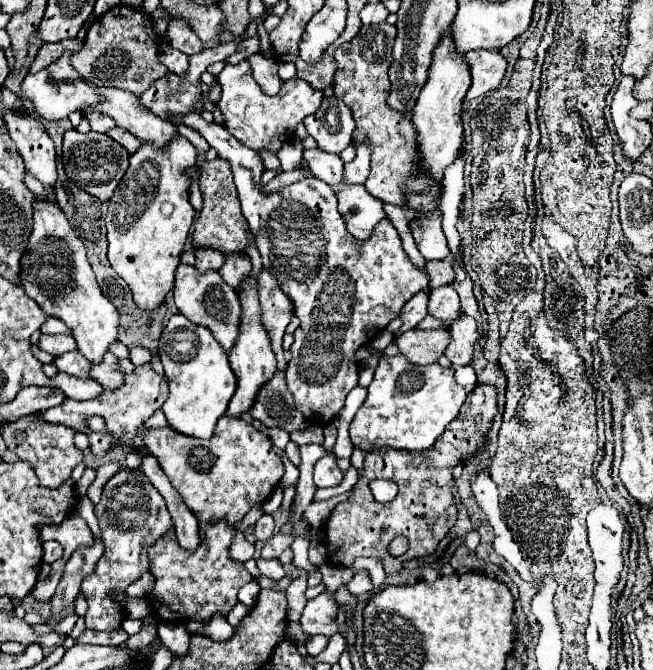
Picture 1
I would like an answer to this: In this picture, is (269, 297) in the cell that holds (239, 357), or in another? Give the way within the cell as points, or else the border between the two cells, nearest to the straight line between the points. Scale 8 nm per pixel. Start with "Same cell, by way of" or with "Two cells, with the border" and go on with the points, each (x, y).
Two cells, with the border (257, 281), (261, 321), (270, 337), (272, 350), (277, 358), (277, 369)

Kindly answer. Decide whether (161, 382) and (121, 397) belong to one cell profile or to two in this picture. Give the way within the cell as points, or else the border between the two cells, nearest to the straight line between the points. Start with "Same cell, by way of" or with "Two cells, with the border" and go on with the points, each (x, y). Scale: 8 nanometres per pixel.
Same cell, by way of (142, 388)

